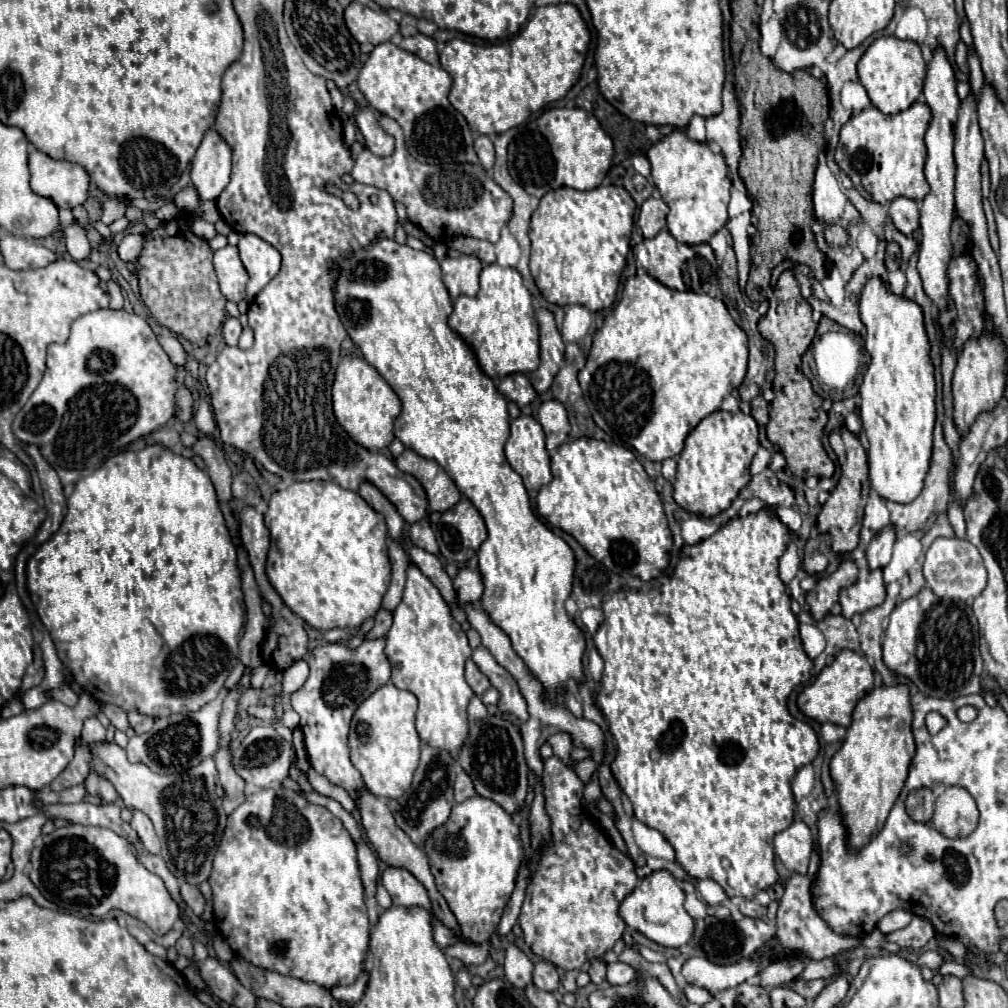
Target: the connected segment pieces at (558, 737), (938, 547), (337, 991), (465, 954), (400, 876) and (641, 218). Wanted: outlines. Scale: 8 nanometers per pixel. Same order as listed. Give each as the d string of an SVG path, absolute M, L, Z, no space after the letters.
M558 732L554 736L548 738L548 742L552 744L553 754L558 758L562 758L566 764L570 764L570 750L574 748L574 738L570 738L570 734L566 732Z
M936 538L926 552L924 562L924 578L926 586L940 598L952 598L968 602L976 598L986 586L986 568L982 564L982 556L968 540L960 538Z
M362 972L352 986L336 986L336 988L332 988L330 992L332 992L332 996L334 996L336 1000L344 1000L344 1002L354 1004L354 1002L358 1002L358 998L362 998L362 994L366 992L366 982L368 982L368 972Z
M456 942L456 944L446 946L444 954L462 960L466 966L482 964L486 960L486 956L488 956L488 944L474 946L474 944L466 944L466 942Z
M388 868L382 874L382 884L392 896L394 906L424 906L430 910L428 892L408 870Z
M648 198L640 206L636 225L640 228L644 238L654 238L666 226L666 214L668 214L668 206L660 198L658 200Z

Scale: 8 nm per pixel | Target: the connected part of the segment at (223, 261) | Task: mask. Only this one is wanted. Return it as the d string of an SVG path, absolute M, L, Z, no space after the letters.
M228 244L222 250L214 252L214 270L216 270L218 282L220 282L222 294L232 302L244 300L248 272L240 262L236 246Z

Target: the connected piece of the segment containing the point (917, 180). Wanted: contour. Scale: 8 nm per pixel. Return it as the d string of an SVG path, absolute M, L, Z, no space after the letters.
M916 102L908 110L886 116L876 108L866 108L842 126L840 144L836 148L836 164L848 174L868 200L888 204L898 196L910 200L922 200L928 194L928 182L924 178L926 146L924 136L930 126L928 104Z

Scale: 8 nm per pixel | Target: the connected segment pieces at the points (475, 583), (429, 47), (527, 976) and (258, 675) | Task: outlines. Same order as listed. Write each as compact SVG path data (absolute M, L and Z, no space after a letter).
M462 568L458 572L458 576L454 578L454 588L456 588L460 602L478 602L482 596L482 590L484 590L480 572L470 570L470 568Z
M416 34L416 36L410 36L410 38L402 38L400 42L400 48L416 54L418 58L422 58L424 62L432 64L432 66L438 66L438 52L436 52L436 44L432 38L424 36L424 34Z
M510 946L506 950L504 974L506 974L506 980L512 982L516 988L524 990L528 984L532 984L532 968L534 968L532 962L518 946Z
M263 662L258 668L253 671L252 678L250 680L250 687L262 687L266 674L269 673L271 666L268 666Z

